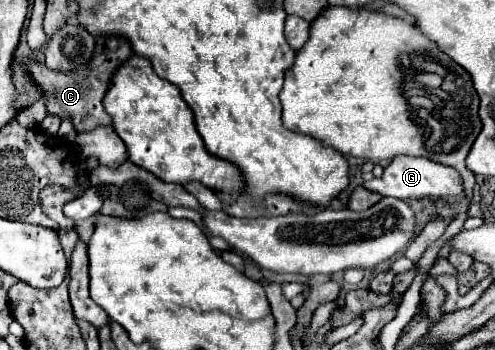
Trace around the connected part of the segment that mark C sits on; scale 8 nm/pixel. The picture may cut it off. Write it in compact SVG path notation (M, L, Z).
M98 37L94 59L84 69L78 69L72 73L62 73L62 71L52 71L38 61L26 61L26 67L32 73L38 87L44 89L44 93L48 97L48 103L46 103L48 113L58 115L60 119L72 119L76 131L92 131L100 125L112 125L112 117L104 111L102 99L108 91L108 83L110 83L112 75L130 57L132 57L132 49L124 39L120 39L120 37Z

